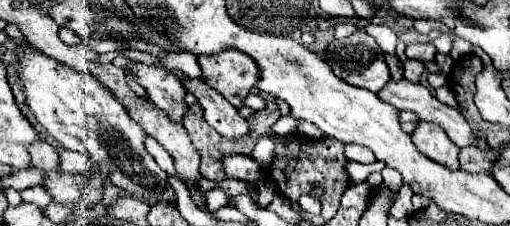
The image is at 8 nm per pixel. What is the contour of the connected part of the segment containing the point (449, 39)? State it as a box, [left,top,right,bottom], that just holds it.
[433,34,457,55]

